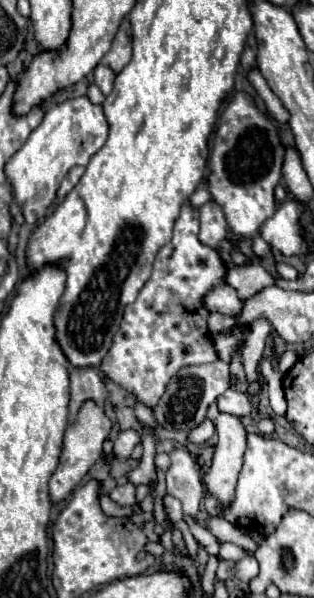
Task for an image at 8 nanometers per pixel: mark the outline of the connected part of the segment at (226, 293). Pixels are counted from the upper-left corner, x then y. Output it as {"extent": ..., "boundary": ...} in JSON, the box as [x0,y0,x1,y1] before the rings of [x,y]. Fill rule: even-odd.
{"extent":[205,284,243,318],"boundary":[[[229,284],[215,286],[207,296],[205,296],[205,306],[209,310],[217,310],[221,314],[227,314],[231,318],[239,318],[243,310],[243,300],[237,296],[237,290],[231,288]]]}

